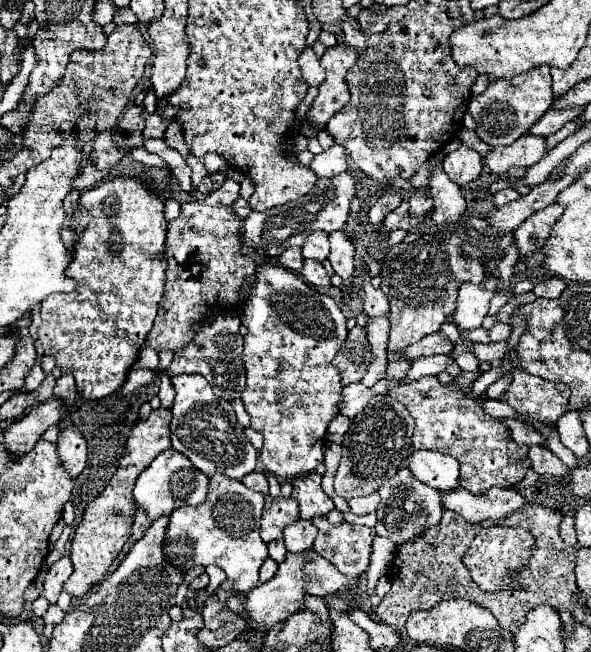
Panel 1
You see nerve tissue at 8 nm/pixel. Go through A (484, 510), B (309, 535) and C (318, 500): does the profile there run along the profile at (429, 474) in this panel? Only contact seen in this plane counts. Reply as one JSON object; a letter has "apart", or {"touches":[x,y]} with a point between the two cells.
{"A":{"touches":[451,489]},"B":"apart","C":"apart"}

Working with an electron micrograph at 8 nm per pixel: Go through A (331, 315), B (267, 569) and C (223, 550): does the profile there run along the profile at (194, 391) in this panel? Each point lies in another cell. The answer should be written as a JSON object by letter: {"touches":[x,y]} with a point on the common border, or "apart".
{"A":{"touches":[258,459]},"B":"apart","C":{"touches":[225,476]}}

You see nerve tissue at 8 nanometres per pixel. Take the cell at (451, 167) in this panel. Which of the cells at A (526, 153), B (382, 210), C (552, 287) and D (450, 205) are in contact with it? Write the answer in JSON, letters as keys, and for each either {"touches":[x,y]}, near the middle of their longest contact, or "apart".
{"A":{"touches":[480,162]},"B":"apart","C":"apart","D":{"touches":[448,175]}}

